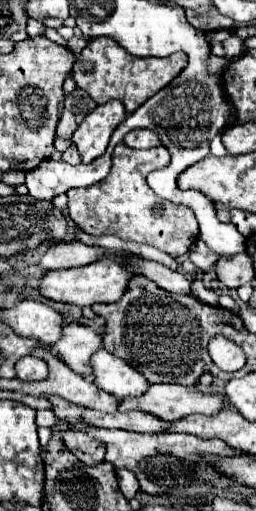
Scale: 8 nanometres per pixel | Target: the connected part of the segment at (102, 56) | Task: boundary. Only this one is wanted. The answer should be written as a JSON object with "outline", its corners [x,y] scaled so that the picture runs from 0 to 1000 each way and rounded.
{"outline":[[[367,74],[344,82],[320,106],[297,110],[281,153],[297,168],[336,176],[375,204],[414,204],[422,196],[453,192],[453,196],[477,196],[492,207],[492,219],[516,223],[586,188],[602,188],[617,176],[664,164],[672,153],[688,153],[719,137],[719,129],[727,129],[719,102],[688,102],[648,114],[531,114],[500,106],[438,74]]]}

